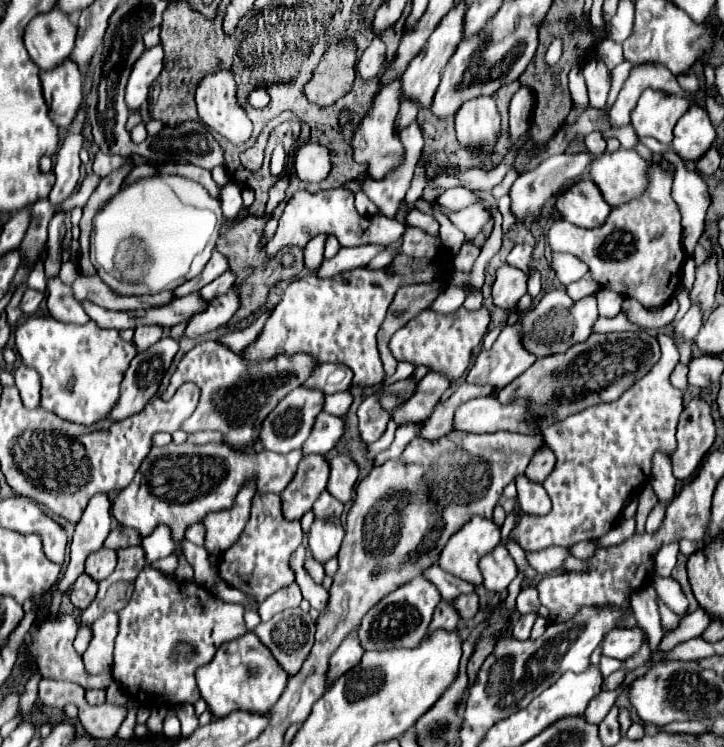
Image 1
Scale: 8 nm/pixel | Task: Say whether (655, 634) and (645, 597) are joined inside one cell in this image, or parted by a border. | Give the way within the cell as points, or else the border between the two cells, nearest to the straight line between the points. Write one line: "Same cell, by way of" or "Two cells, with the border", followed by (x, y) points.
Same cell, by way of (643, 616)

